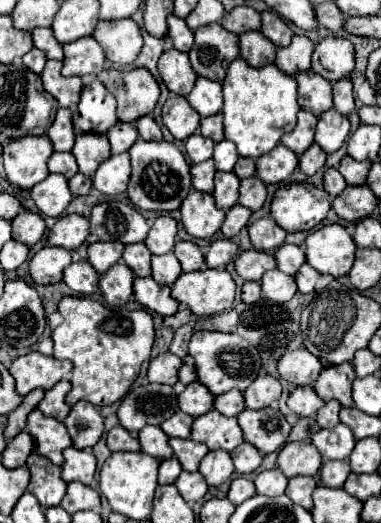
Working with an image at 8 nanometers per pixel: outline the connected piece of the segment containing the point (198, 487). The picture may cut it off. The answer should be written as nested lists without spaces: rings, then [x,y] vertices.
[[[181,472],[181,476],[175,482],[179,494],[183,496],[183,500],[187,500],[189,504],[201,500],[207,494],[207,482],[199,472]]]

